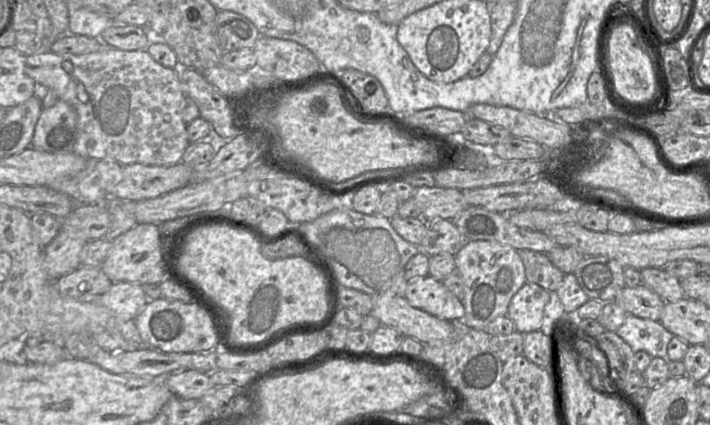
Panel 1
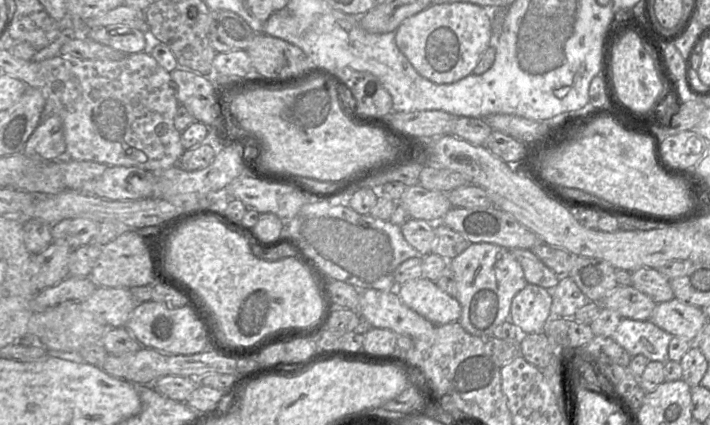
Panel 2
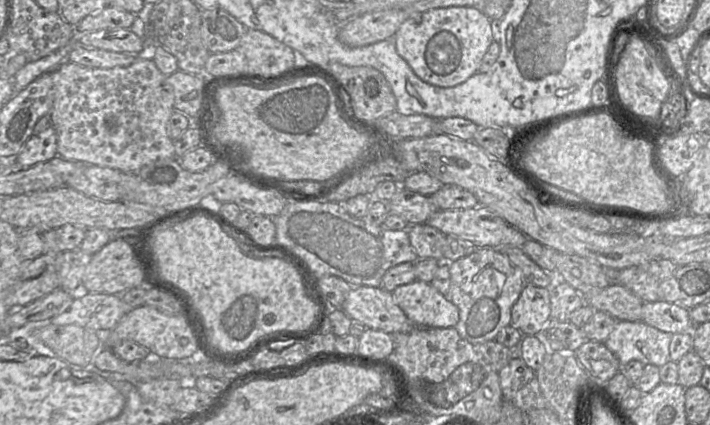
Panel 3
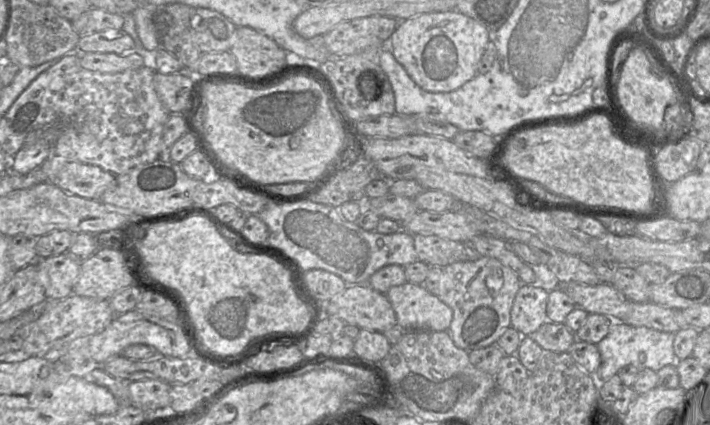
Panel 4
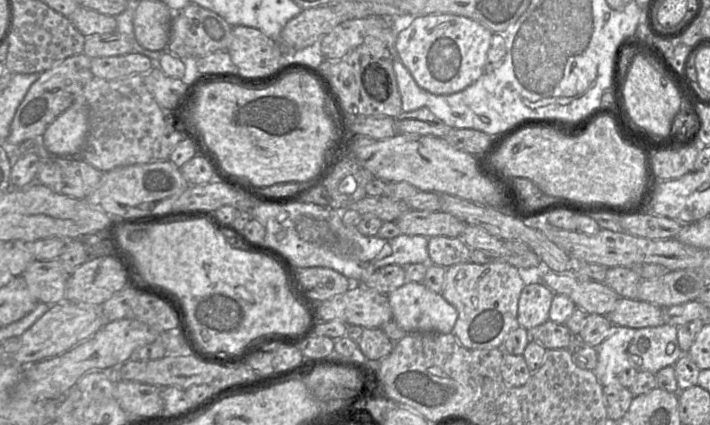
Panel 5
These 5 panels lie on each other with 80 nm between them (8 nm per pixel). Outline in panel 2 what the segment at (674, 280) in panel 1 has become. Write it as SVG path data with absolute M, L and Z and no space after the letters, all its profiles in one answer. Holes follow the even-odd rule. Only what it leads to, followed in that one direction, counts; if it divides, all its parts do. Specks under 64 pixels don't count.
M640 268L631 272L632 286L649 296L656 304L670 301L674 294L670 280L657 269Z

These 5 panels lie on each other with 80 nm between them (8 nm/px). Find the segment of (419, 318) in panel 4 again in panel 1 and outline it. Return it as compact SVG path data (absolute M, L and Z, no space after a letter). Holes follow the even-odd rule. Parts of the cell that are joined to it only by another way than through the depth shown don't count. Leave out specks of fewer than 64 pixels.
M427 275L408 282L404 297L410 305L440 319L463 320L465 309L462 301L447 289L442 281Z

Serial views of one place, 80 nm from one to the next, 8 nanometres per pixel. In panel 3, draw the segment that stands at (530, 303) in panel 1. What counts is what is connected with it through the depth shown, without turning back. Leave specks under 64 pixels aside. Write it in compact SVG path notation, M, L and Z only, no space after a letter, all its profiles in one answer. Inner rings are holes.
M525 284L511 309L511 325L522 335L537 334L551 319L549 288Z

